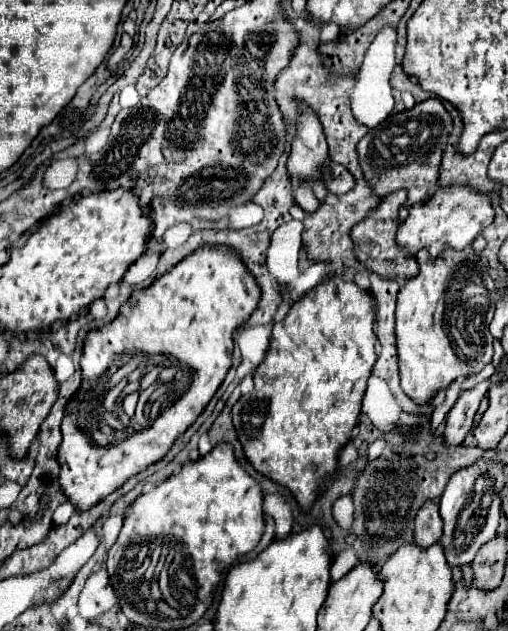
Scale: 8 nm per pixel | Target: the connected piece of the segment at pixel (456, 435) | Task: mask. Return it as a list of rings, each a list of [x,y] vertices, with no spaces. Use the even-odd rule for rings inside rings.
[[[483,380],[477,386],[473,386],[471,390],[461,392],[459,400],[447,414],[447,424],[443,430],[445,440],[449,440],[451,444],[461,444],[465,440],[465,436],[473,428],[473,418],[477,414],[477,408],[479,408],[483,396],[487,394],[489,386],[491,386],[491,380]]]

